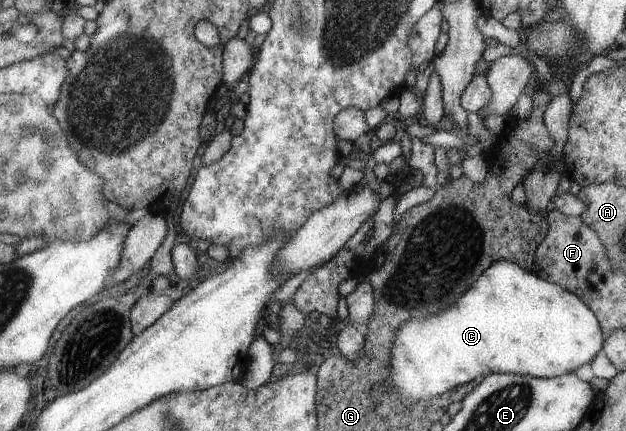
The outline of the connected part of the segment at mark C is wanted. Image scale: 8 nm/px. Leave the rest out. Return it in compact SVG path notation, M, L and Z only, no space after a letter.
M499 260L491 263L491 266L483 271L482 275L469 287L469 291L459 297L459 303L451 305L451 309L447 309L443 313L437 313L437 315L431 315L427 319L411 319L409 323L403 323L399 327L399 333L395 337L395 343L393 343L395 347L393 347L393 353L391 353L393 357L391 357L391 373L389 373L391 381L387 383L387 387L399 391L399 395L403 395L403 399L431 399L431 397L441 395L441 393L457 387L457 385L470 382L477 375L488 375L491 371L505 374L527 375L533 378L559 377L564 372L571 373L571 371L575 371L581 365L589 363L602 350L604 341L605 336L602 334L597 317L577 296L568 292L565 288L559 287L558 284L540 279L533 272L519 267L517 263Z

